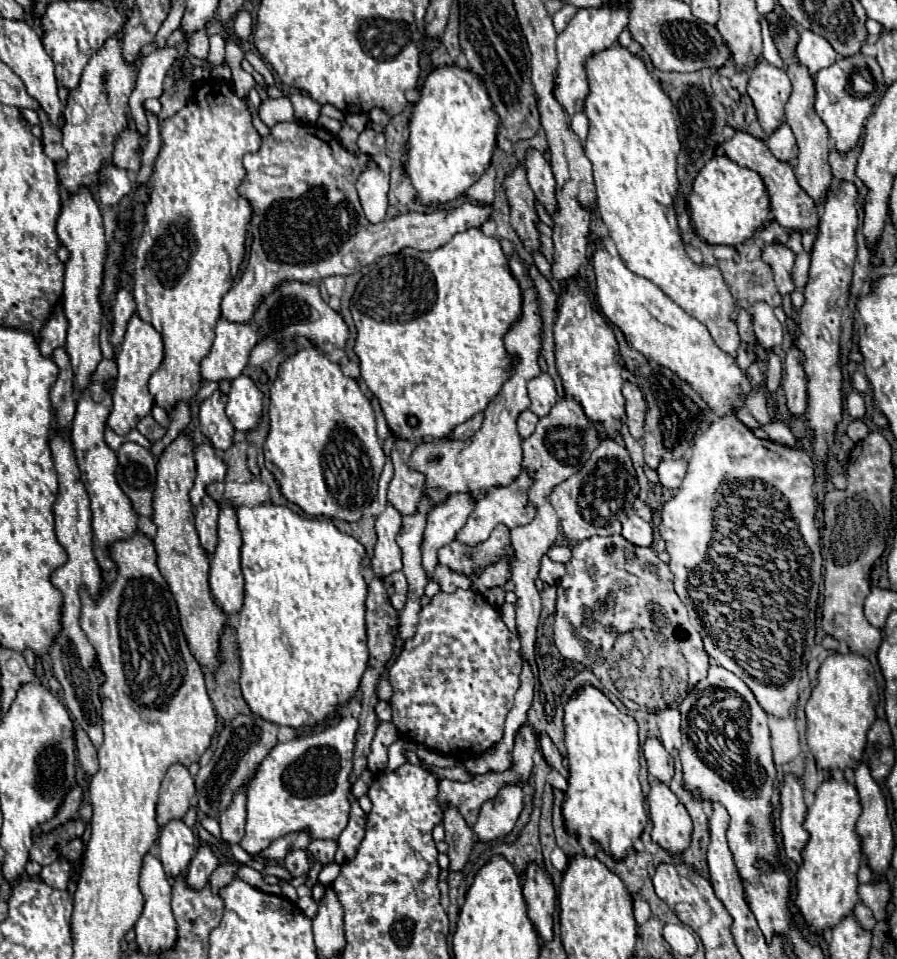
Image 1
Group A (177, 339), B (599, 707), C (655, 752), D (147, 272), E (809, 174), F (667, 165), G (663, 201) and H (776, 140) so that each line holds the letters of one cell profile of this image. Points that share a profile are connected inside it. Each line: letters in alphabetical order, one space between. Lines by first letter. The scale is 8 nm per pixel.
A D
B
C
E
F G
H

